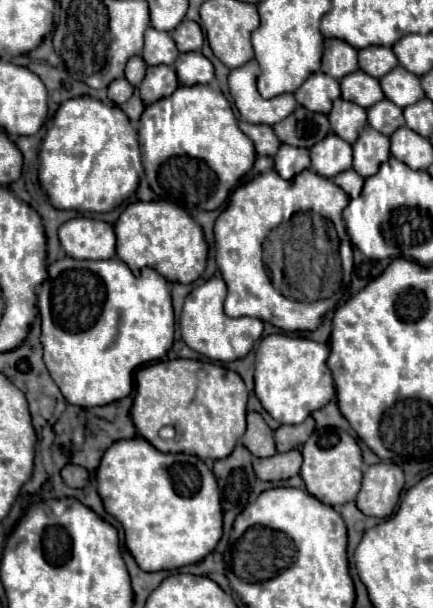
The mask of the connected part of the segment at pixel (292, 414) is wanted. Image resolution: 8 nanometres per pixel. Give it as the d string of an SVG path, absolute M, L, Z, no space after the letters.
M267 335L267 337L261 339L257 353L255 353L255 393L261 401L261 405L265 407L265 411L275 421L287 423L287 425L303 423L305 417L309 417L313 411L321 409L323 405L327 405L335 397L333 377L331 377L331 371L325 365L327 353L329 353L327 343L317 343L317 341L311 341L311 339L303 339L303 337Z

